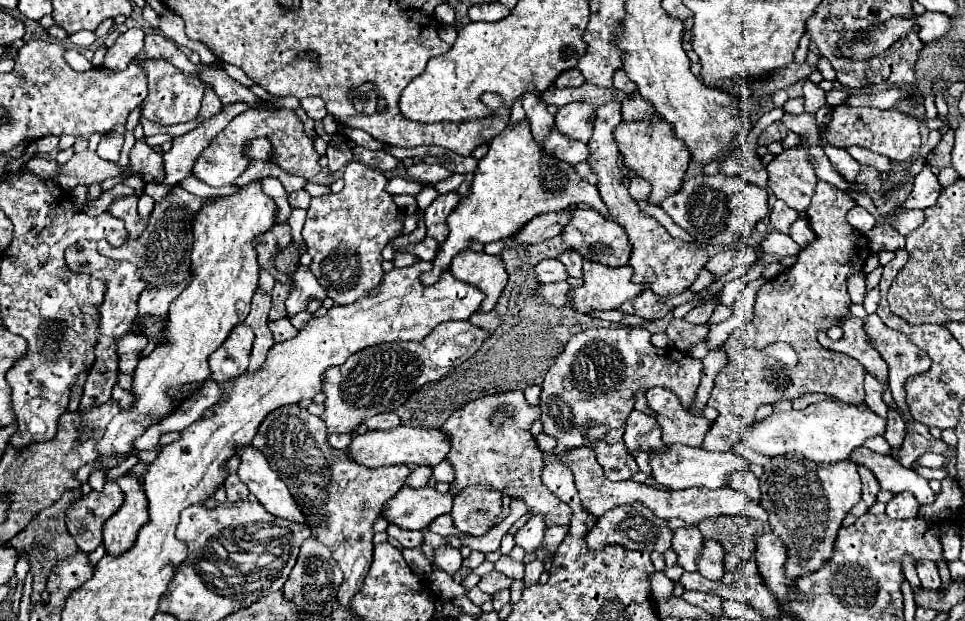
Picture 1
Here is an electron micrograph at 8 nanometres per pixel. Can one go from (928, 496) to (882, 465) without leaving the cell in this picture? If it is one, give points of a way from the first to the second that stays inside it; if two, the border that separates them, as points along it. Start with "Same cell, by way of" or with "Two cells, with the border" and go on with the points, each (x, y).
Same cell, by way of (903, 480)

